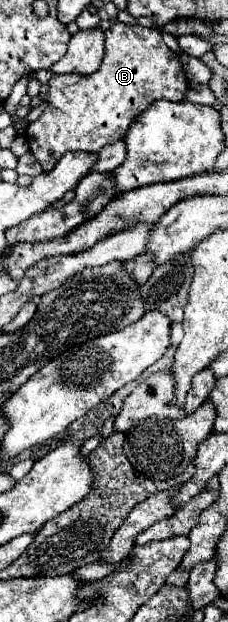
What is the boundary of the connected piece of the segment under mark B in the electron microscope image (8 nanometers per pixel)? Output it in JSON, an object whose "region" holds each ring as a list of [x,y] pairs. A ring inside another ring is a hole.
{"region":[[[117,19],[105,31],[105,57],[91,75],[53,75],[49,79],[49,105],[43,115],[27,125],[25,137],[43,171],[51,171],[67,151],[99,153],[105,145],[125,137],[131,123],[153,101],[183,101],[189,83],[181,59],[163,43],[159,29],[139,23],[125,25]]]}

